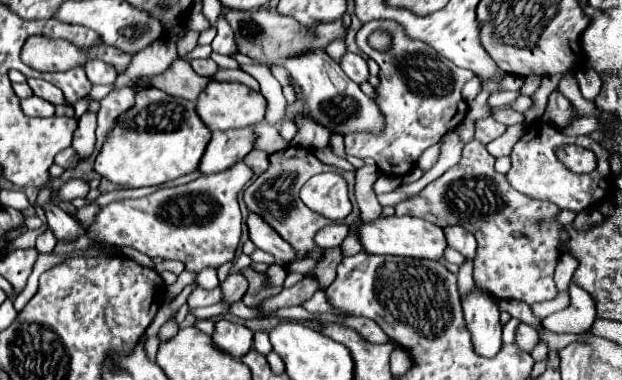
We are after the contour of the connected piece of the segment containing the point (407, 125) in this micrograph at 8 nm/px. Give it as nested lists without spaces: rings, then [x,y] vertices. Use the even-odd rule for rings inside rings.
[[[372,20],[364,24],[356,34],[358,48],[380,66],[380,84],[376,86],[376,104],[384,116],[384,130],[380,134],[356,132],[346,134],[346,154],[358,158],[374,158],[380,172],[386,176],[404,176],[414,168],[420,154],[440,138],[452,132],[466,116],[468,104],[462,98],[462,86],[474,78],[470,70],[458,68],[428,44],[414,40],[406,30],[392,20]],[[374,30],[386,30],[394,36],[390,52],[378,52],[368,46],[368,36]]]

